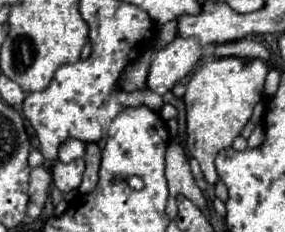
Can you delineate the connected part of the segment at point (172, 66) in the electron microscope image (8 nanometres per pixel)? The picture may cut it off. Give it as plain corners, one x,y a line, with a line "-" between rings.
181,35
175,37
169,45
155,51
147,87
159,95
165,95
197,65
199,59
201,43
195,43
195,39
183,39

